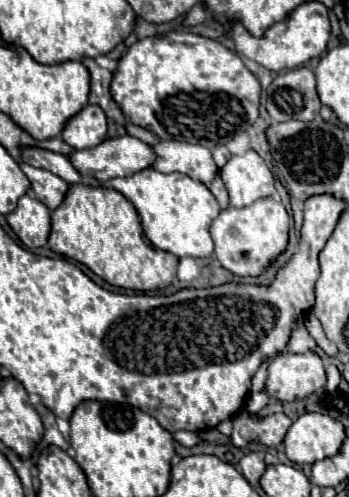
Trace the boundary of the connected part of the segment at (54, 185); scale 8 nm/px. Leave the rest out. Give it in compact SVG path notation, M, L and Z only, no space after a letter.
M21 163L21 171L27 175L35 197L37 197L41 203L47 201L45 205L47 205L51 211L57 209L57 207L63 203L69 185L67 185L61 177L57 177L57 175L45 171L45 169L31 167L31 165L27 165L27 163Z

